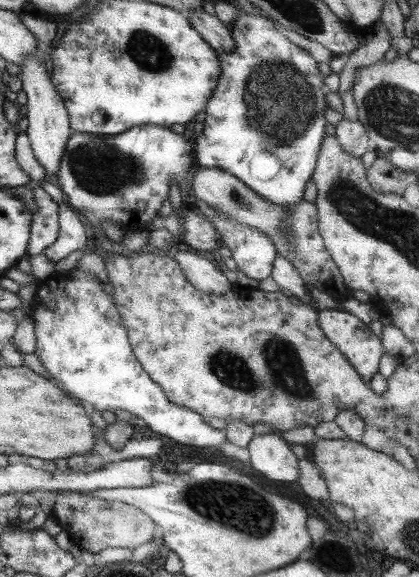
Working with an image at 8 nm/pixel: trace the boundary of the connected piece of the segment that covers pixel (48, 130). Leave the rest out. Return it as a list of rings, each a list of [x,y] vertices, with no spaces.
[[[30,55],[26,59],[26,63],[21,65],[20,76],[24,81],[23,90],[27,93],[26,109],[28,110],[29,126],[26,131],[30,137],[36,158],[43,165],[48,178],[53,180],[58,172],[62,153],[66,149],[66,141],[70,139],[70,134],[73,131],[70,128],[66,106],[47,75],[43,59],[40,56]]]

